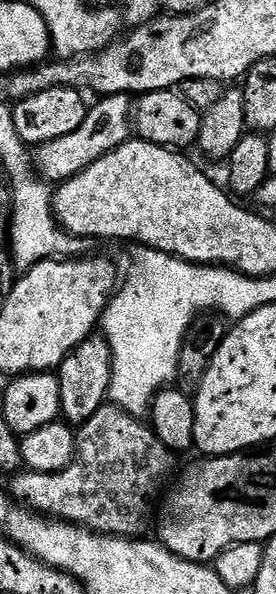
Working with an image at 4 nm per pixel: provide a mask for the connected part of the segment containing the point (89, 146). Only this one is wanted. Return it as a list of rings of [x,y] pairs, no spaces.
[[[129,94],[100,97],[97,102],[97,105],[93,104],[89,108],[86,119],[82,119],[82,127],[78,127],[78,131],[70,131],[70,135],[62,135],[62,139],[50,139],[50,143],[35,146],[34,168],[45,181],[68,181],[74,175],[89,169],[94,162],[105,157],[110,151],[124,145],[133,136],[134,109],[130,104]]]

